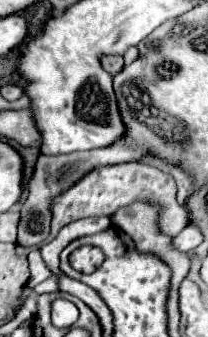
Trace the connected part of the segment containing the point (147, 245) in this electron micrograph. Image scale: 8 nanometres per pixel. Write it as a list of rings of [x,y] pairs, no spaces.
[[[128,205],[110,217],[114,227],[120,227],[124,233],[130,233],[136,249],[141,253],[156,255],[166,265],[176,265],[176,271],[182,271],[186,277],[190,261],[184,253],[170,249],[170,237],[158,231],[158,211],[152,205]]]

